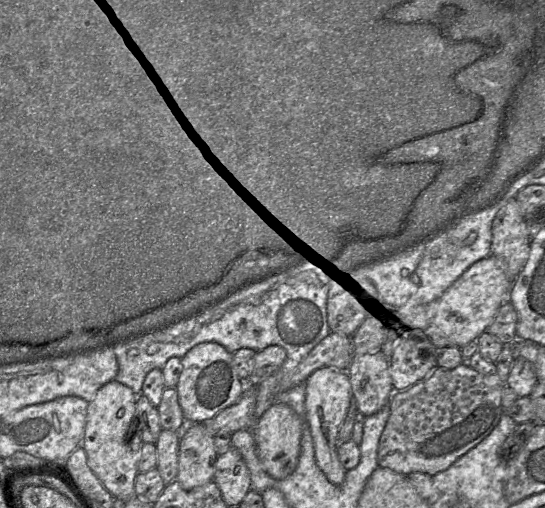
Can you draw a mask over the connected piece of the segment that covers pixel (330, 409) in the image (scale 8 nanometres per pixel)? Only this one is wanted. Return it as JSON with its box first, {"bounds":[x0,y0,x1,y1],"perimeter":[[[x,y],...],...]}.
{"bounds":[304,368,352,485],"perimeter":[[[321,368],[307,378],[304,387],[306,395],[304,420],[312,435],[316,463],[332,484],[341,485],[347,470],[338,458],[338,432],[352,400],[349,377],[344,371]]]}

